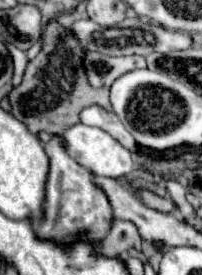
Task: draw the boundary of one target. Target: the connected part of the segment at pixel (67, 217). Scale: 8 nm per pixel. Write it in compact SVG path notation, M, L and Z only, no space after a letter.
M55 136L53 140L45 142L43 148L49 156L49 174L47 174L47 198L43 216L35 224L37 234L65 242L75 240L79 234L87 232L89 240L103 240L109 232L113 212L109 208L109 200L105 200L105 194L93 184L93 174L67 154L61 136Z

